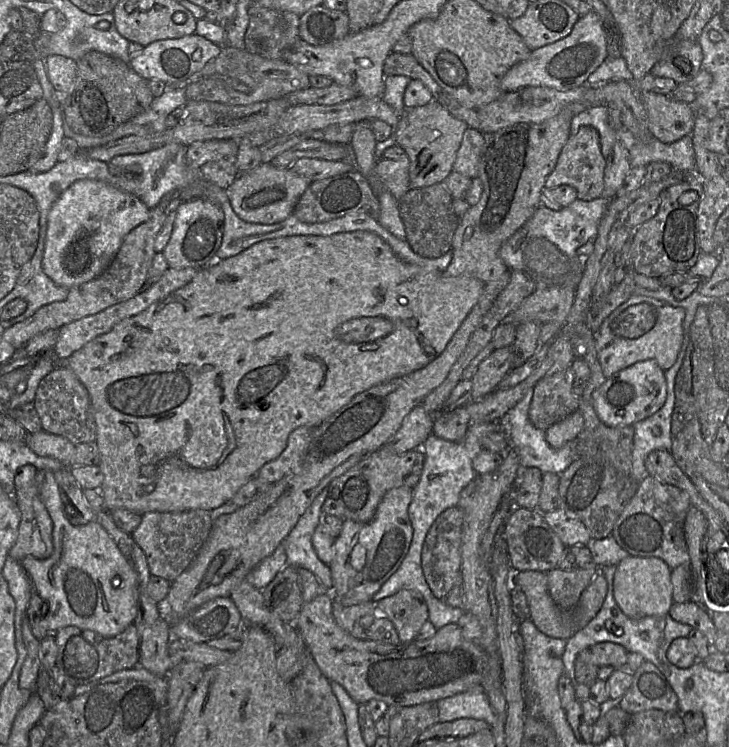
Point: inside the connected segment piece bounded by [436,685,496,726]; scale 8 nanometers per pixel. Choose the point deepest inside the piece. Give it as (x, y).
(473, 703)

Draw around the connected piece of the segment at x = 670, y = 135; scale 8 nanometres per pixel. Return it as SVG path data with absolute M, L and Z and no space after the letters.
M652 91L641 92L639 97L647 113L649 132L656 139L673 143L691 135L695 112L689 104Z

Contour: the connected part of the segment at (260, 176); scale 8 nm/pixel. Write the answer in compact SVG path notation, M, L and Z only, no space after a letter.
M262 163L253 170L239 174L227 192L233 210L242 220L275 224L294 212L296 204L311 183L289 168L277 168L271 163Z

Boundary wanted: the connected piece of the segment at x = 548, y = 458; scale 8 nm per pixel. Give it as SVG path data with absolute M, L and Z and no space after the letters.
M530 388L506 414L511 425L510 447L517 451L521 467L537 467L543 474L553 472L561 475L572 462L573 442L560 449L548 444L545 431L536 428L529 419L532 397L533 388Z

